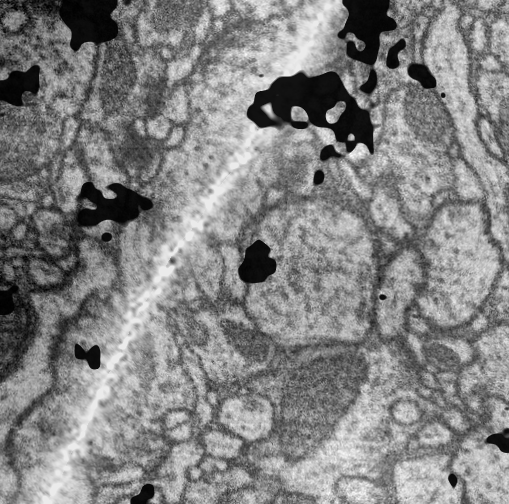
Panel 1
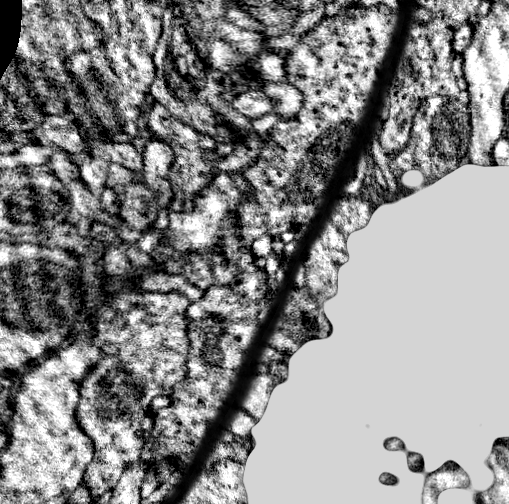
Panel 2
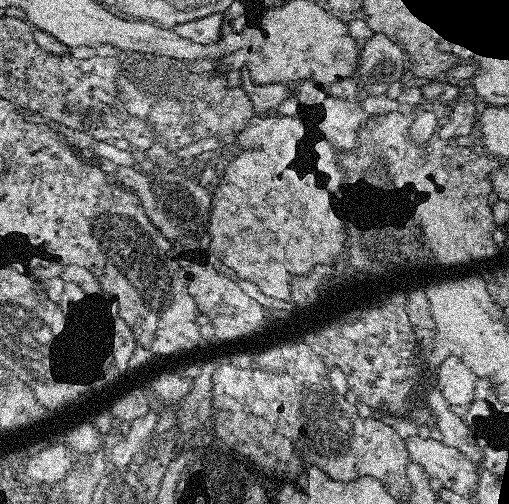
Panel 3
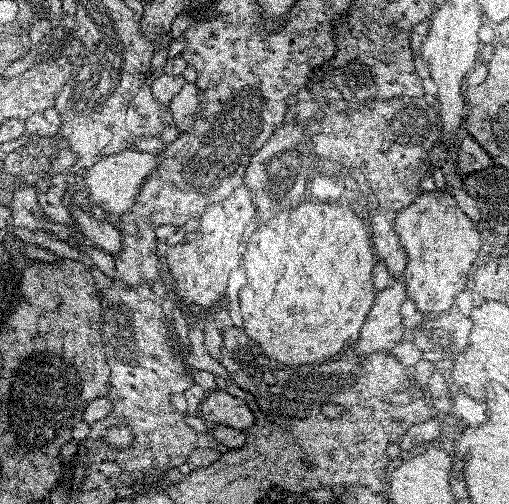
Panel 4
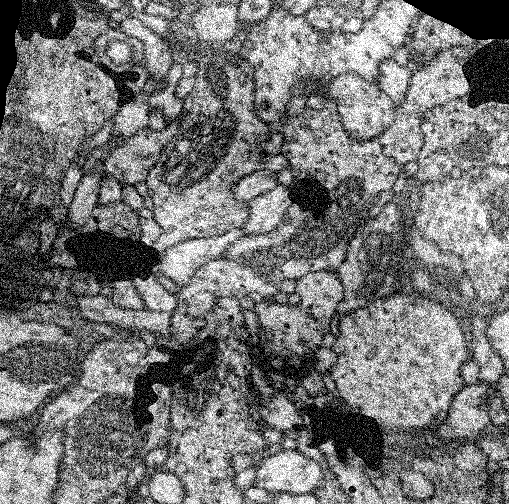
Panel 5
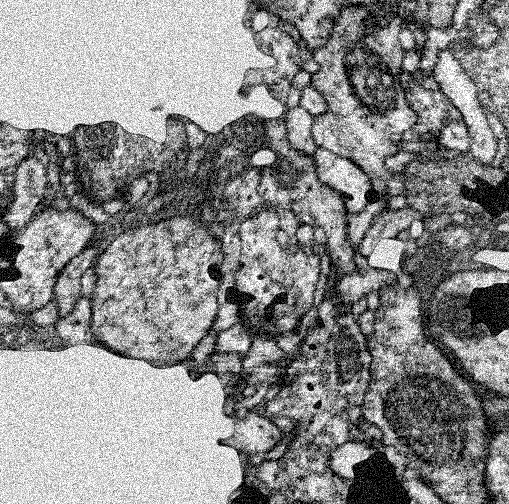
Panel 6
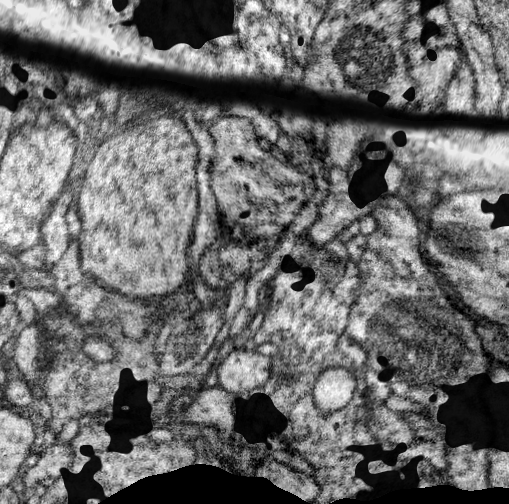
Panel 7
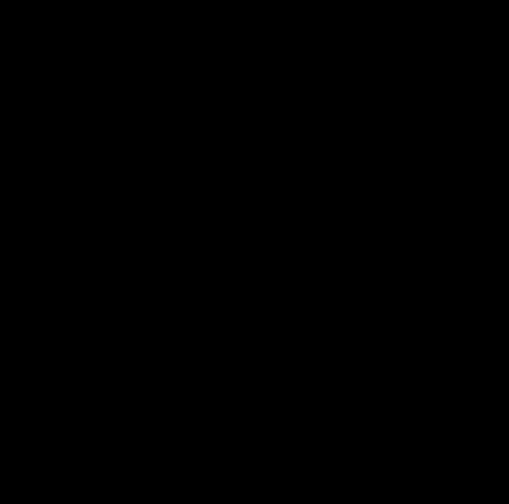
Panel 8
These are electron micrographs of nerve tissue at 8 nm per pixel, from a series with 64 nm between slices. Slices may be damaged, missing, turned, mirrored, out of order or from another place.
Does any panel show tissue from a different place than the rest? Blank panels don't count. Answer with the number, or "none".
none

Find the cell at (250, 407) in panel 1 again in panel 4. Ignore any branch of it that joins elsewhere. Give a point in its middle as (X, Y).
(223, 410)

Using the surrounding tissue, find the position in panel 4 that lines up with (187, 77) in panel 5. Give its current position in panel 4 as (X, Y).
(69, 18)

